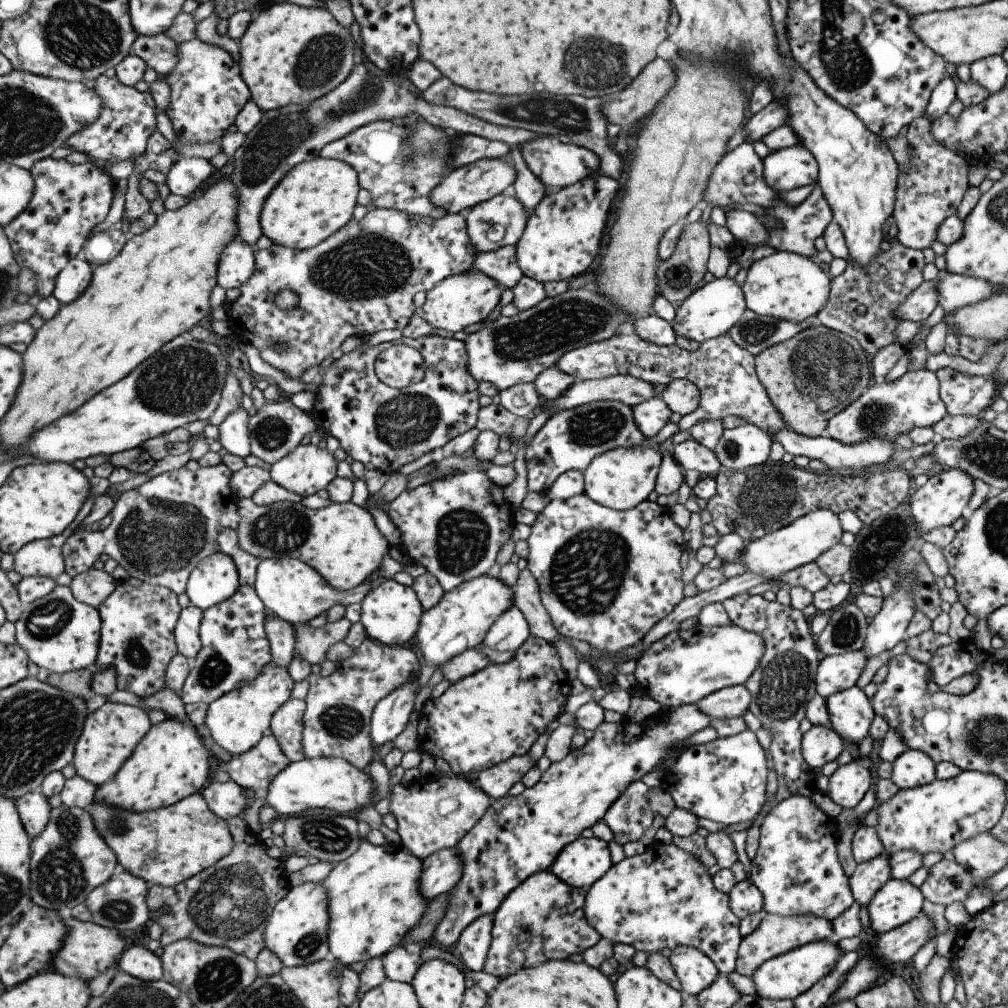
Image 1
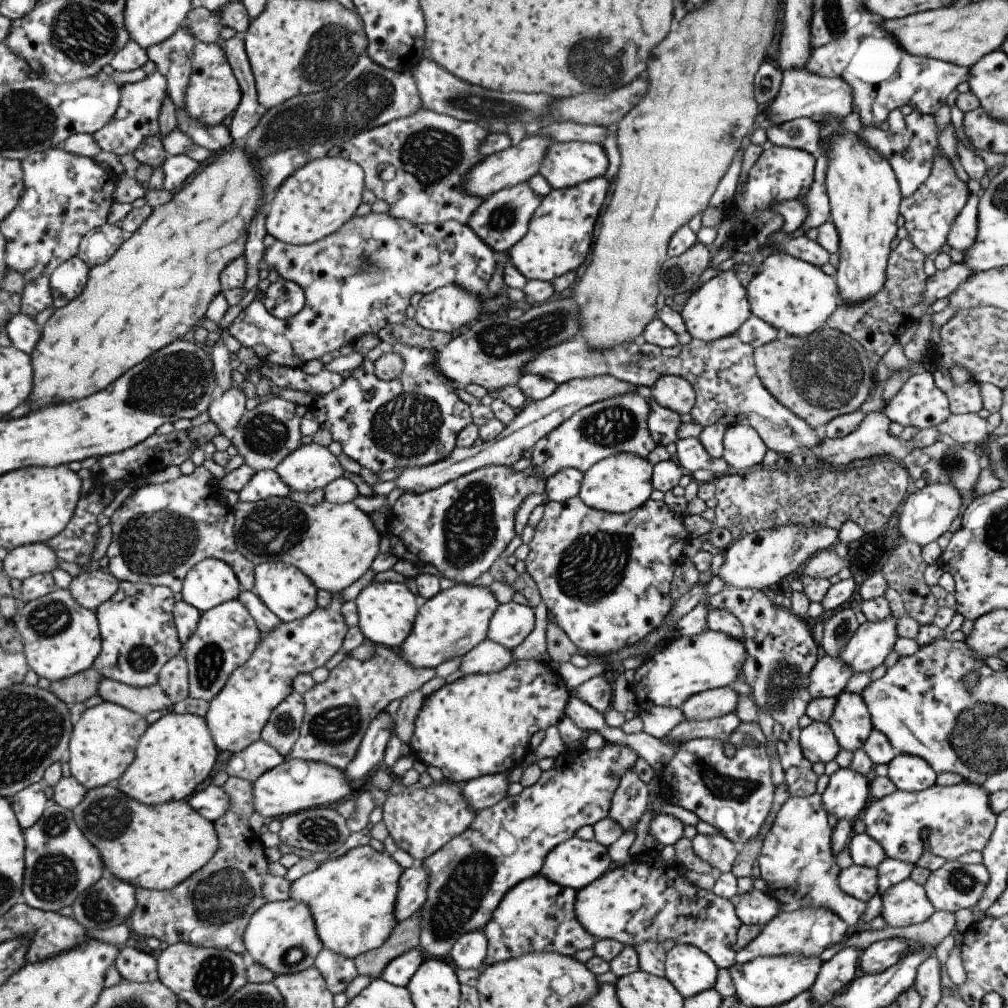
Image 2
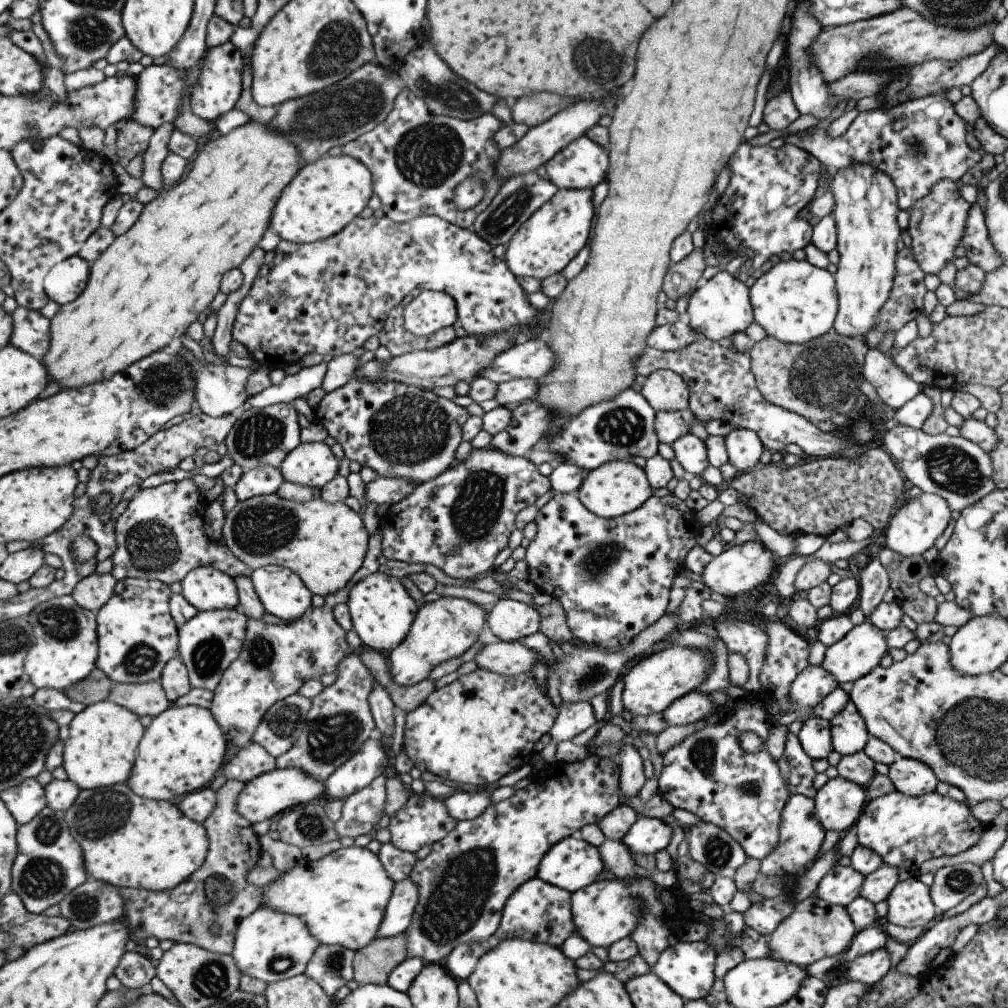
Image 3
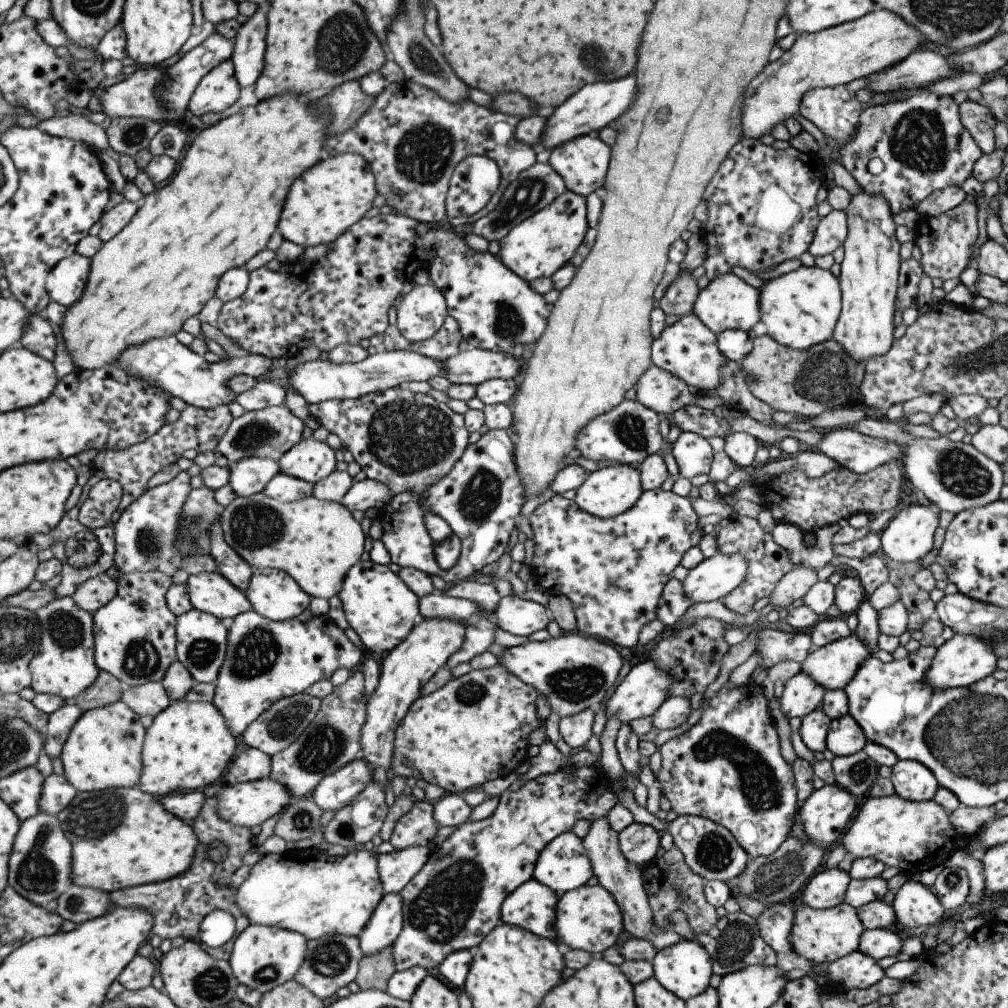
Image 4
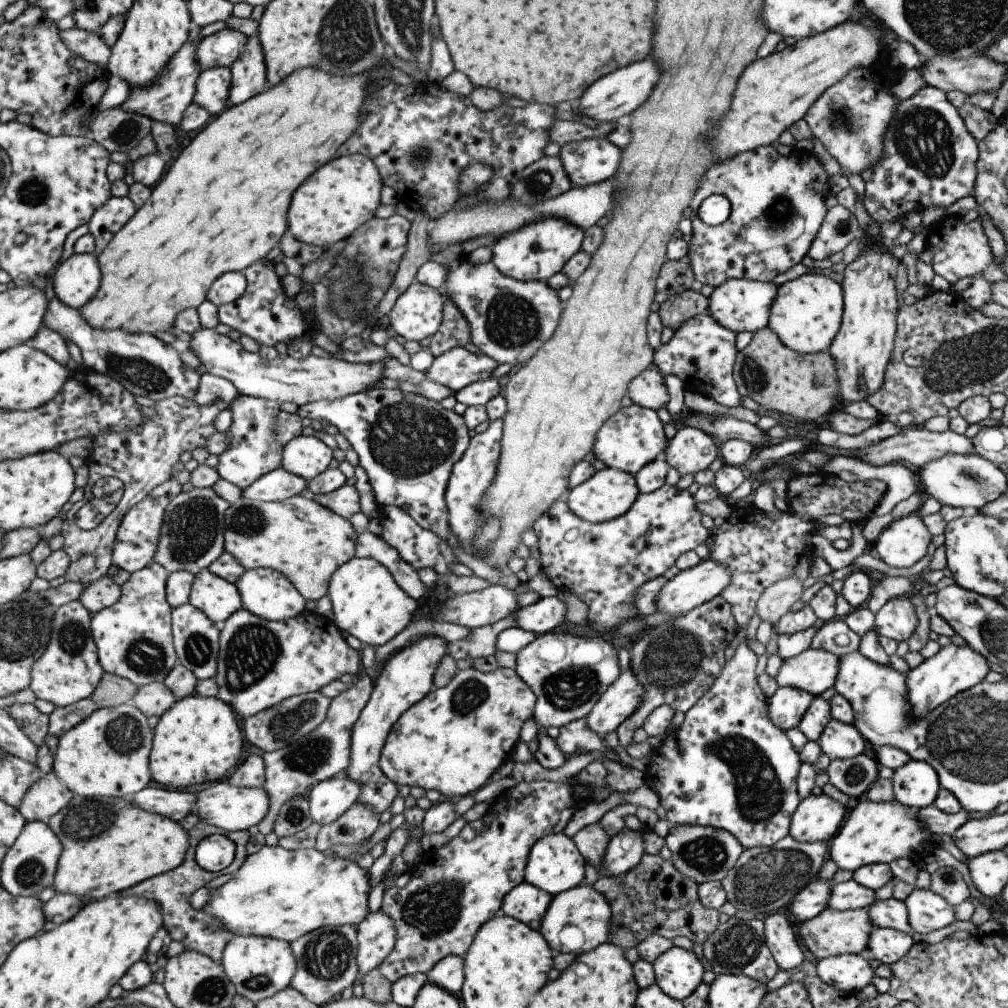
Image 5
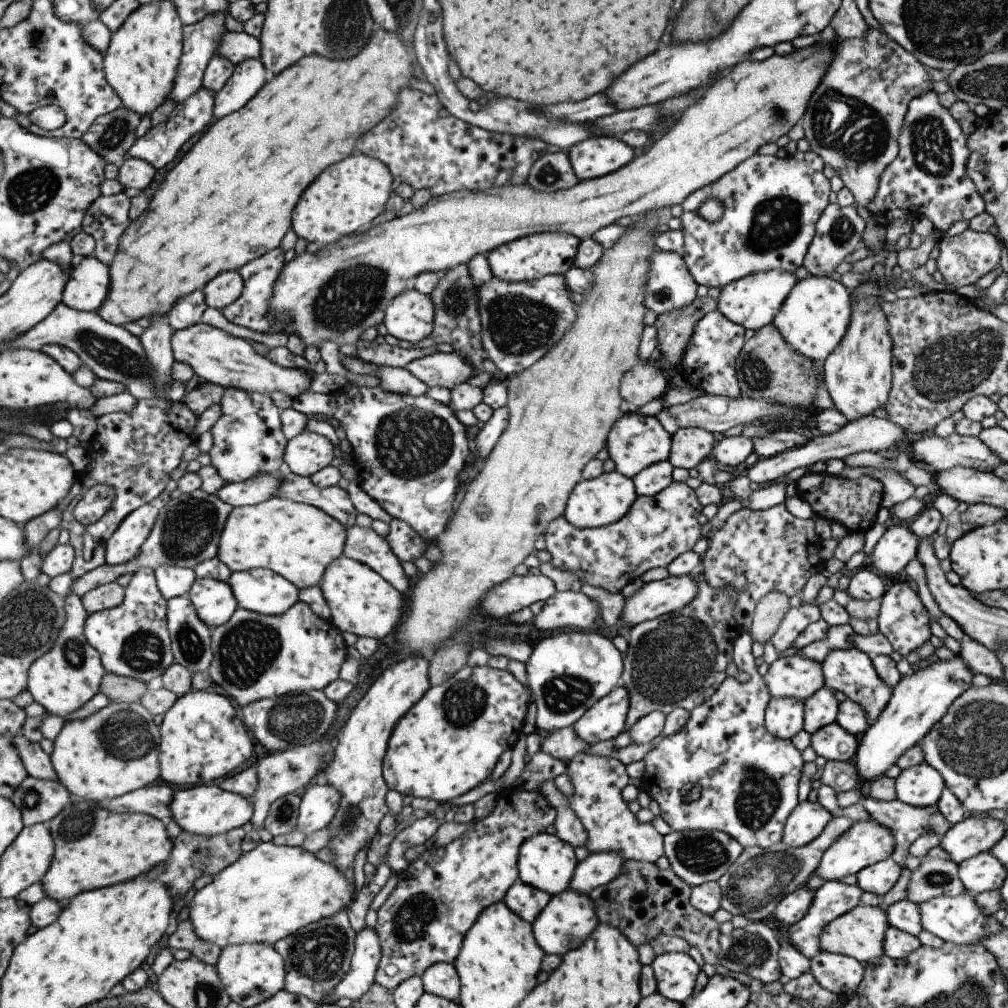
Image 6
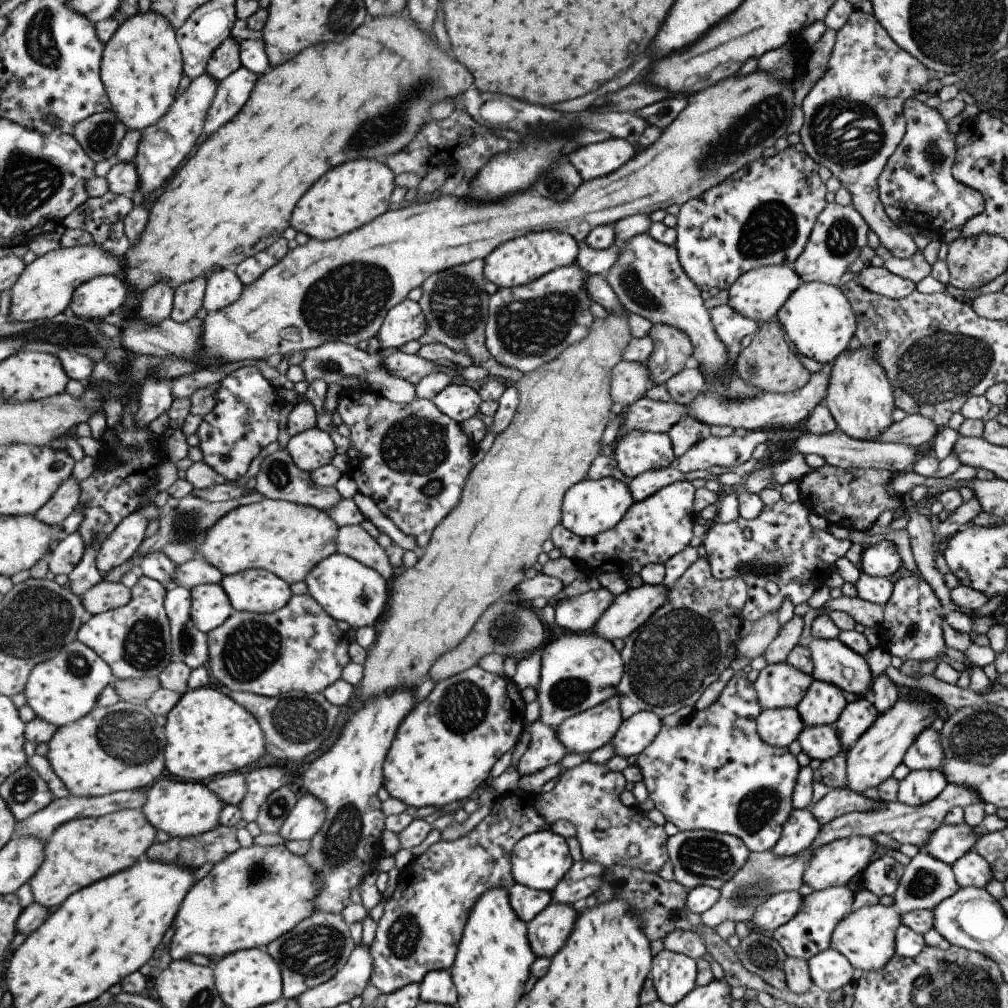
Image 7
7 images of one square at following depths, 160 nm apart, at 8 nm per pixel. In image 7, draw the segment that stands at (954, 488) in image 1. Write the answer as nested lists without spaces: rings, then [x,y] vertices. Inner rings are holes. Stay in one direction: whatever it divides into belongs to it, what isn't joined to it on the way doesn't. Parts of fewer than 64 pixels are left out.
[[[884,539],[865,548],[858,563],[861,572],[874,577],[891,576],[901,565],[895,546]]]

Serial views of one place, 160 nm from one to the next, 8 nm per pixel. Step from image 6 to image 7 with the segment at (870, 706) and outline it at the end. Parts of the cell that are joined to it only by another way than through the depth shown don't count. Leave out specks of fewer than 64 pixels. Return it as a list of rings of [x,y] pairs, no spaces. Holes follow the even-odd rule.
[[[810,638],[806,646],[812,660],[813,680],[836,686],[840,691],[853,692],[870,699],[871,673],[863,656],[855,654],[838,638]]]

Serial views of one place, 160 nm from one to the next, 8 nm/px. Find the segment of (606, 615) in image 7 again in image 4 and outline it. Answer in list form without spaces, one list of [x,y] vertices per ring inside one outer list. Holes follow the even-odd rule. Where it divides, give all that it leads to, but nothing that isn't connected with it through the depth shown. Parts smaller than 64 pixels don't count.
[[[716,552],[688,570],[686,578],[681,581],[684,596],[692,600],[692,604],[719,601],[745,578],[747,567],[747,561],[742,554],[724,555]]]

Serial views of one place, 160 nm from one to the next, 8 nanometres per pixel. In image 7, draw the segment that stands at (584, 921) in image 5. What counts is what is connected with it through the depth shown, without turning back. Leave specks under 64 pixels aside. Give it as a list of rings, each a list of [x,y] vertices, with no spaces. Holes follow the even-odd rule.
[[[551,902],[526,922],[527,940],[536,958],[550,959],[565,944],[579,913],[578,907]]]

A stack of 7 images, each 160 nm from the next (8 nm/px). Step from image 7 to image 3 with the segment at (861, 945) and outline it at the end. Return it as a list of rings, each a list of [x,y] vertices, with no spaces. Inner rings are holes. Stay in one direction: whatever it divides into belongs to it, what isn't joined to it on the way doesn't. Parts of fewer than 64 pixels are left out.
[[[815,894],[798,902],[787,918],[784,918],[767,937],[768,956],[800,967],[809,966],[823,957],[837,959],[852,941],[855,934],[846,907],[828,905]]]

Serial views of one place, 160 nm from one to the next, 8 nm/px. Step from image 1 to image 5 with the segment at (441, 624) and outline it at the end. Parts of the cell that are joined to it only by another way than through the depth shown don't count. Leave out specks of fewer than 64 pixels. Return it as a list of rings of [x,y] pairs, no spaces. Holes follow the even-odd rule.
[[[425,635],[413,639],[413,643],[406,648],[397,650],[395,656],[390,656],[389,661],[379,674],[374,683],[374,692],[367,707],[363,710],[358,723],[355,724],[351,734],[351,765],[345,772],[347,778],[361,784],[361,804],[371,806],[377,814],[381,814],[391,808],[393,800],[399,794],[399,787],[382,770],[382,757],[386,749],[388,738],[394,731],[395,724],[415,704],[426,699],[435,689],[435,672],[438,672],[439,664],[443,656],[449,653],[450,644],[439,635]]]

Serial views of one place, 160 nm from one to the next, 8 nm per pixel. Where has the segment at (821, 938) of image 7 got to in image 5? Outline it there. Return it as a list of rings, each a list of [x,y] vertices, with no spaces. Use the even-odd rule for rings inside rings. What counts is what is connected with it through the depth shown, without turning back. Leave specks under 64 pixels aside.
[[[852,879],[837,884],[832,882],[827,910],[856,910],[869,907],[874,902],[874,891],[854,882]]]

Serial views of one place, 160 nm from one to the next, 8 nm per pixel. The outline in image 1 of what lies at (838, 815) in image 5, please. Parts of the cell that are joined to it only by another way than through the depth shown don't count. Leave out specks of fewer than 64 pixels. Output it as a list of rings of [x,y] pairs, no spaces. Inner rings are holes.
[[[852,759],[847,764],[839,765],[828,776],[827,796],[842,809],[857,806],[863,794],[871,786],[869,769],[863,768],[861,762]]]

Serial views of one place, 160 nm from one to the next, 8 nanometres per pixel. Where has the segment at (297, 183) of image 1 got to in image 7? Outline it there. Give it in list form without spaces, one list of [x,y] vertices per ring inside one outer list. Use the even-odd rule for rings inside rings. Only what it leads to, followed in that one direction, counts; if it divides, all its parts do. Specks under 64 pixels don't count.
[[[375,158],[349,161],[327,172],[327,176],[323,176],[319,184],[314,184],[307,196],[303,196],[299,208],[295,208],[292,227],[311,239],[328,241],[339,238],[389,211],[396,187],[394,169],[384,161]]]

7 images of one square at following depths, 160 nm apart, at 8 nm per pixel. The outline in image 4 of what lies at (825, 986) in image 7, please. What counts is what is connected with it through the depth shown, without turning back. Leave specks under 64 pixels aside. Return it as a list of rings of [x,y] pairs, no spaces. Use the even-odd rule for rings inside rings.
[[[853,951],[833,962],[824,966],[825,972],[829,975],[829,986],[839,991],[848,991],[850,989],[866,989],[873,983],[876,983],[884,976],[884,970],[876,963],[874,958],[861,954],[859,951]]]

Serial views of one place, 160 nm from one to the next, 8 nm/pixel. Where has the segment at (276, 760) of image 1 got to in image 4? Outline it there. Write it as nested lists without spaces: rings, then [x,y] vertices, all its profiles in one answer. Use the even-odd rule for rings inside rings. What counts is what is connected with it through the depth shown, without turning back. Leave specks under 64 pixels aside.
[[[248,747],[234,758],[224,783],[236,785],[266,779],[272,773],[272,756],[255,747]]]

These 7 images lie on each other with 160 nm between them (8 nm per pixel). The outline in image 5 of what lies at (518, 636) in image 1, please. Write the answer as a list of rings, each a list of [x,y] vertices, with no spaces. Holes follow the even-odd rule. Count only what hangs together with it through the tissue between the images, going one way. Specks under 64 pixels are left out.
[[[557,596],[540,598],[531,606],[518,608],[517,627],[543,635],[552,632],[565,621],[565,602]]]

